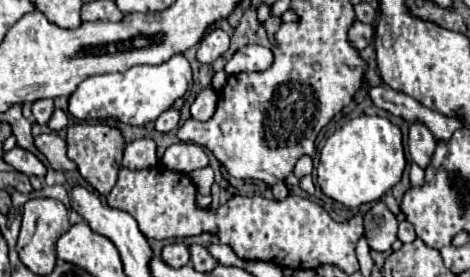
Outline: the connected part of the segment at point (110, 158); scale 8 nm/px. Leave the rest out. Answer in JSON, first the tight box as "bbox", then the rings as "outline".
{"bbox":[67,122,125,196],"outline":[[[77,122],[67,128],[67,156],[77,164],[81,176],[101,196],[107,196],[117,182],[117,172],[121,168],[123,152],[125,152],[125,138],[123,138],[123,132],[115,126]]]}

